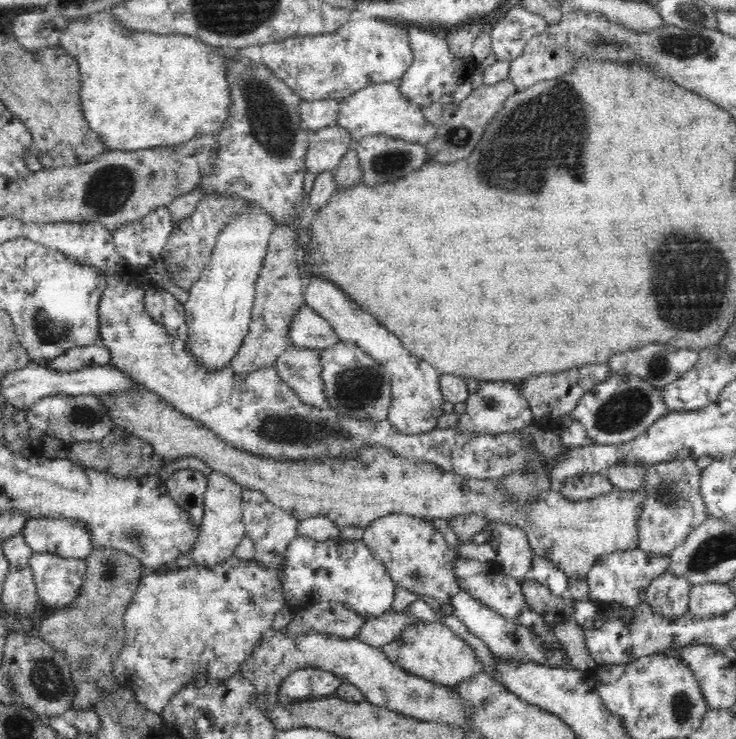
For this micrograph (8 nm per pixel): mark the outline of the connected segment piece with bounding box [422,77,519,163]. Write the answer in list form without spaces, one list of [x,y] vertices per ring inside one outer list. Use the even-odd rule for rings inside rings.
[[[510,77],[494,84],[482,84],[464,98],[463,102],[428,102],[422,107],[428,120],[439,126],[438,136],[427,144],[429,160],[456,162],[468,158],[480,144],[488,125],[499,116],[510,97],[519,90]]]

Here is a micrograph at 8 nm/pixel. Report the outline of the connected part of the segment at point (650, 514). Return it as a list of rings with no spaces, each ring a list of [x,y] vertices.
[[[694,457],[664,460],[647,467],[640,488],[644,492],[644,502],[637,522],[640,549],[652,554],[671,554],[699,524],[704,522],[704,518],[708,516],[708,505],[701,493],[702,473],[703,470],[698,466],[698,458]]]

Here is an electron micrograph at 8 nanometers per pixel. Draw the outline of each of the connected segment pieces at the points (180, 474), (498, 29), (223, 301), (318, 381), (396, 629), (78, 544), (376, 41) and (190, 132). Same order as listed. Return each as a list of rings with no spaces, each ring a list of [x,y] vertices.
[[[179,469],[167,478],[166,483],[169,495],[175,498],[186,513],[192,515],[194,522],[201,524],[207,476],[198,470]]]
[[[516,4],[503,13],[501,17],[497,16],[497,22],[494,27],[489,27],[492,32],[493,51],[499,60],[514,60],[522,54],[525,44],[534,36],[544,34],[547,29],[547,23],[542,14],[530,12],[524,5]]]
[[[246,200],[242,210],[228,216],[220,232],[208,265],[199,279],[189,288],[190,298],[185,306],[189,326],[188,346],[200,362],[212,369],[222,369],[238,352],[250,328],[256,300],[256,283],[266,258],[272,233],[278,222],[261,204]]]
[[[293,344],[277,358],[278,373],[306,403],[327,404],[322,349]]]
[[[391,609],[376,618],[368,619],[356,637],[372,646],[383,647],[386,643],[400,638],[406,629],[424,623],[426,623],[425,620],[418,618],[409,610],[396,612]]]
[[[33,518],[26,524],[23,533],[35,553],[85,560],[95,549],[92,531],[80,519]]]
[[[357,20],[345,22],[331,34],[312,37],[286,38],[282,42],[260,45],[262,62],[270,67],[280,78],[297,90],[304,100],[318,98],[346,98],[354,91],[368,86],[370,82],[388,82],[401,79],[414,62],[414,49],[410,42],[409,30],[404,23],[390,20]]]
[[[109,9],[68,18],[57,46],[78,65],[82,118],[88,129],[98,135],[106,151],[132,152],[154,146],[172,146],[194,138],[198,132],[216,133],[222,128],[230,100],[222,65],[222,58],[227,54],[224,49],[187,35],[156,34],[124,26],[117,14]]]

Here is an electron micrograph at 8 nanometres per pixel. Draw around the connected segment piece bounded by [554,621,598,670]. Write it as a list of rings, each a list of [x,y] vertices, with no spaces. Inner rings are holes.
[[[566,622],[554,626],[556,636],[566,651],[568,666],[580,670],[593,669],[598,665],[590,652],[586,629],[578,622]]]

